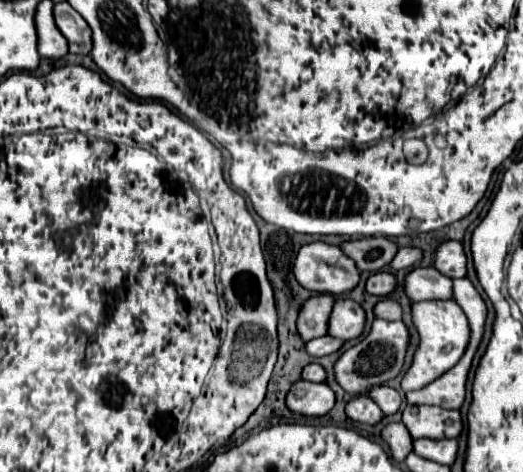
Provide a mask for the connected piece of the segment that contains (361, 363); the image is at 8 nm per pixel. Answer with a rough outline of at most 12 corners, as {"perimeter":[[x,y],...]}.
{"perimeter":[[375,319],[371,333],[335,363],[357,395],[395,379],[409,329]]}

